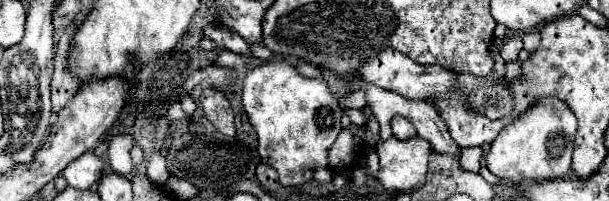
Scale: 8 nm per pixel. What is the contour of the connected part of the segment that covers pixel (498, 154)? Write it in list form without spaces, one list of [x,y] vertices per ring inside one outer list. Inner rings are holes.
[[[539,97],[533,107],[529,107],[521,117],[517,117],[511,125],[507,125],[491,143],[491,149],[487,153],[487,167],[497,177],[511,179],[513,183],[535,183],[535,181],[565,177],[571,171],[575,133],[577,133],[577,117],[573,115],[573,111],[557,97]]]

